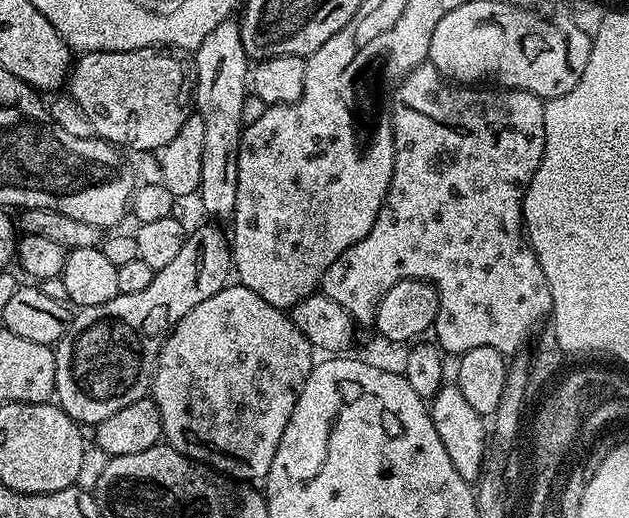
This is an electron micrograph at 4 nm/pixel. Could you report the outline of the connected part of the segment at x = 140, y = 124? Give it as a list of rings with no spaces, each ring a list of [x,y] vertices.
[[[142,47],[132,51],[88,51],[74,60],[69,72],[69,88],[79,111],[91,122],[96,136],[120,148],[132,147],[135,151],[158,152],[173,137],[181,125],[193,114],[195,76],[190,62],[171,49]]]

